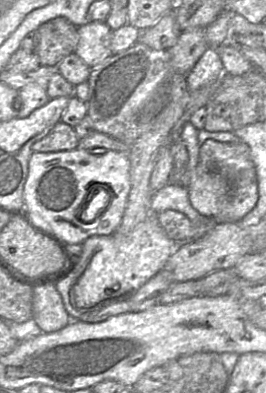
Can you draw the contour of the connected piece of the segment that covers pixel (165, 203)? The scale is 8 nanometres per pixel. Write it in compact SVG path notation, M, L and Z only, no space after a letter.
M168 183L160 190L152 192L151 208L153 214L164 210L181 212L194 223L214 221L203 217L195 210L189 201L187 187L176 183Z

